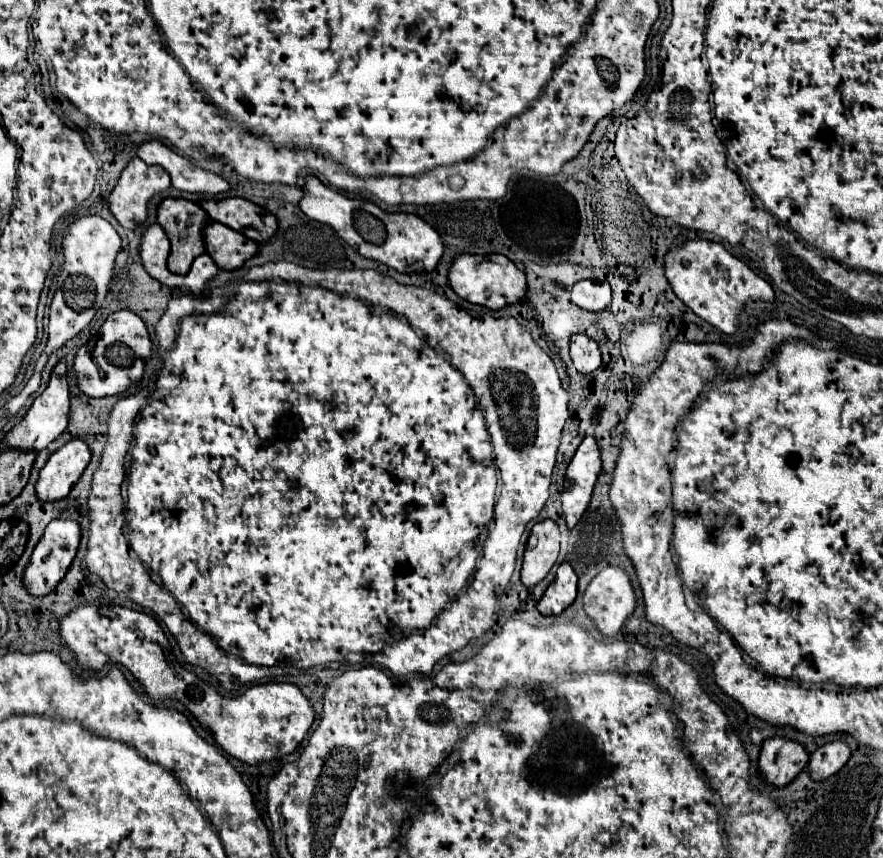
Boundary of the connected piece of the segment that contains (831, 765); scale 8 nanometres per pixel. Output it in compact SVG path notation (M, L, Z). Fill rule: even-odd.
M829 741L821 745L809 759L809 773L815 781L823 781L829 775L837 773L851 757L851 747L843 741Z

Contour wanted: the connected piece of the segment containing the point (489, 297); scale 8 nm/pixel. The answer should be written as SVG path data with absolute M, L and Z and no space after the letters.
M461 255L453 261L449 271L449 283L453 291L469 303L483 305L491 311L499 311L507 305L515 305L527 295L527 279L521 269L515 267L505 255Z

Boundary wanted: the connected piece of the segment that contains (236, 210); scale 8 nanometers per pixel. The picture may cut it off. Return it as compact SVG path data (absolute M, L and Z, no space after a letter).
M231 197L223 201L201 201L201 207L213 221L227 225L257 243L267 243L277 233L277 219L271 217L267 209L247 199Z

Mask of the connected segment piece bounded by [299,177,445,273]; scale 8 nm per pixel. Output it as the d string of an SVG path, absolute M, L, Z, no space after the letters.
M307 177L305 197L299 207L309 219L331 225L337 235L363 257L385 263L399 273L407 273L407 267L417 261L423 261L427 271L435 271L437 263L445 253L439 233L417 215L385 212L370 201L345 197L339 191L323 185L317 177Z

